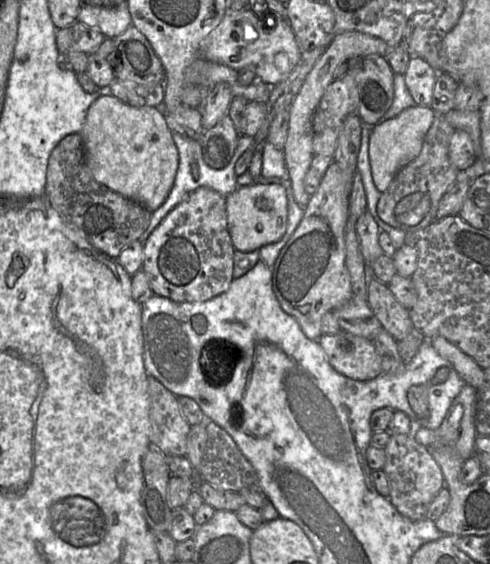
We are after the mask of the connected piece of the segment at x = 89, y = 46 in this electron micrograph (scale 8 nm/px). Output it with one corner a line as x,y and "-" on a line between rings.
76,21
66,28
57,29
56,46
62,59
66,60
72,52
93,53
106,38
96,28

